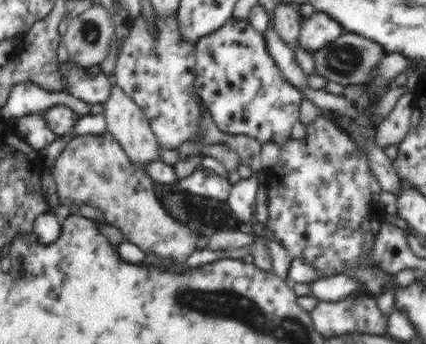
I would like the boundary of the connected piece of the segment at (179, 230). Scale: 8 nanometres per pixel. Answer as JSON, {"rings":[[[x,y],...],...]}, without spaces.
{"rings":[[[108,132],[72,138],[49,172],[55,180],[61,204],[83,203],[99,209],[109,225],[119,229],[125,240],[144,252],[184,263],[197,249],[197,235],[169,217],[155,195],[153,179],[145,173],[141,164],[129,159],[119,142]]]}

